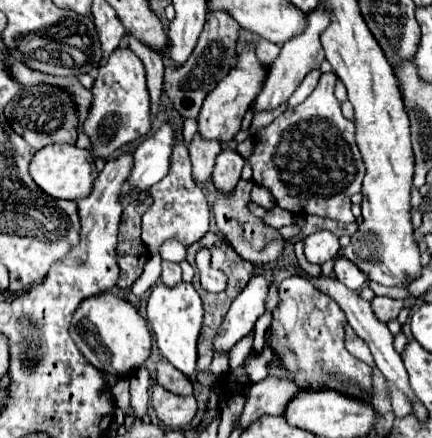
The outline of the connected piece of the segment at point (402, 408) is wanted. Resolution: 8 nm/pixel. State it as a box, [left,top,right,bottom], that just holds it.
[388,384,412,418]

